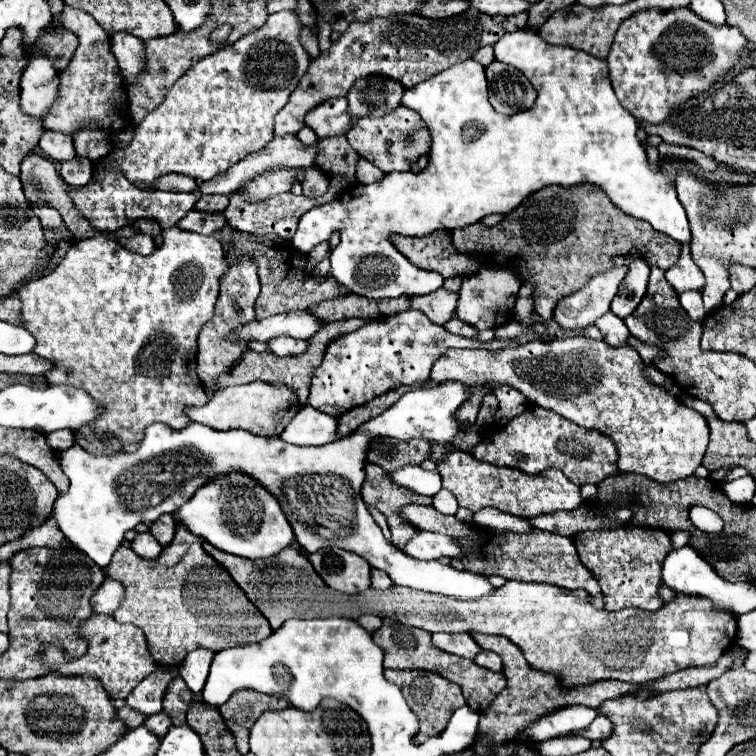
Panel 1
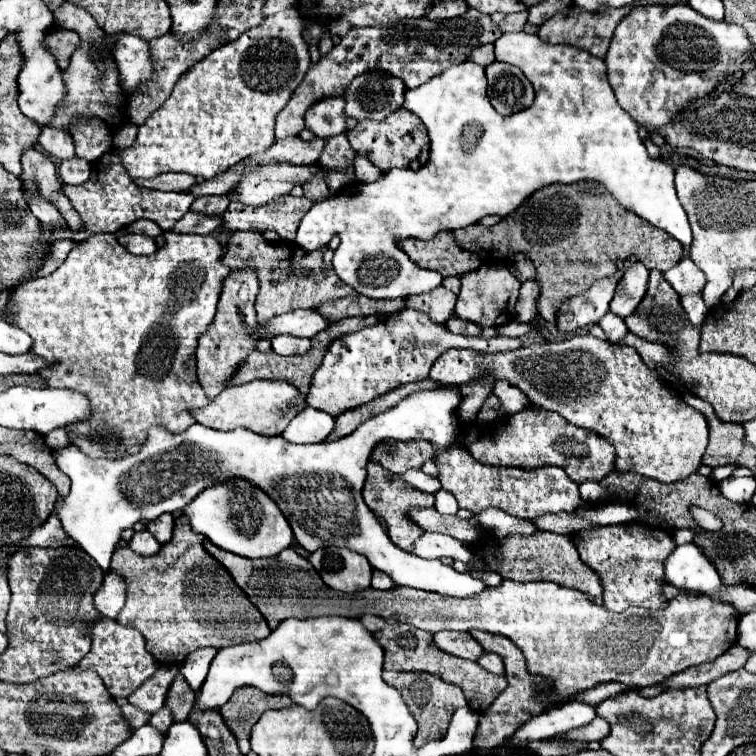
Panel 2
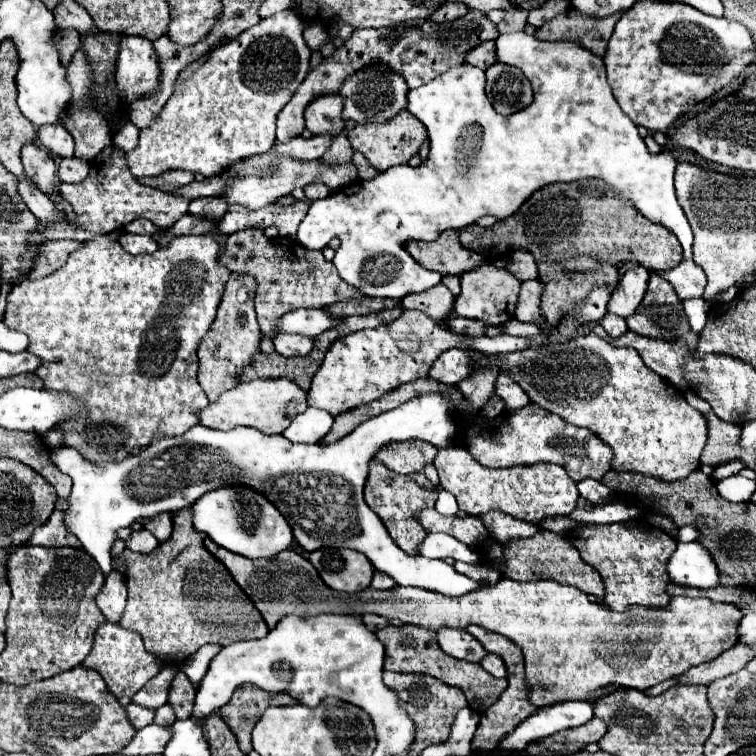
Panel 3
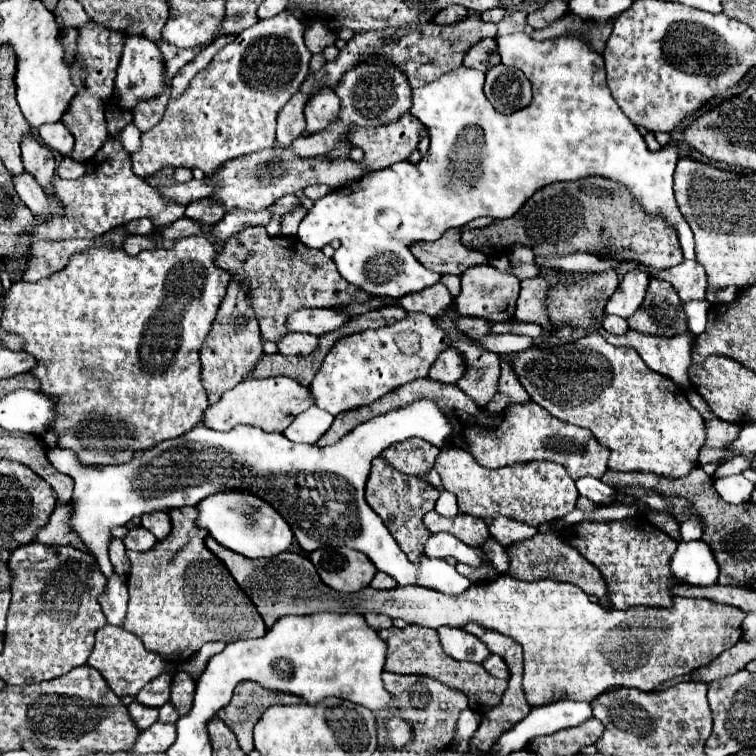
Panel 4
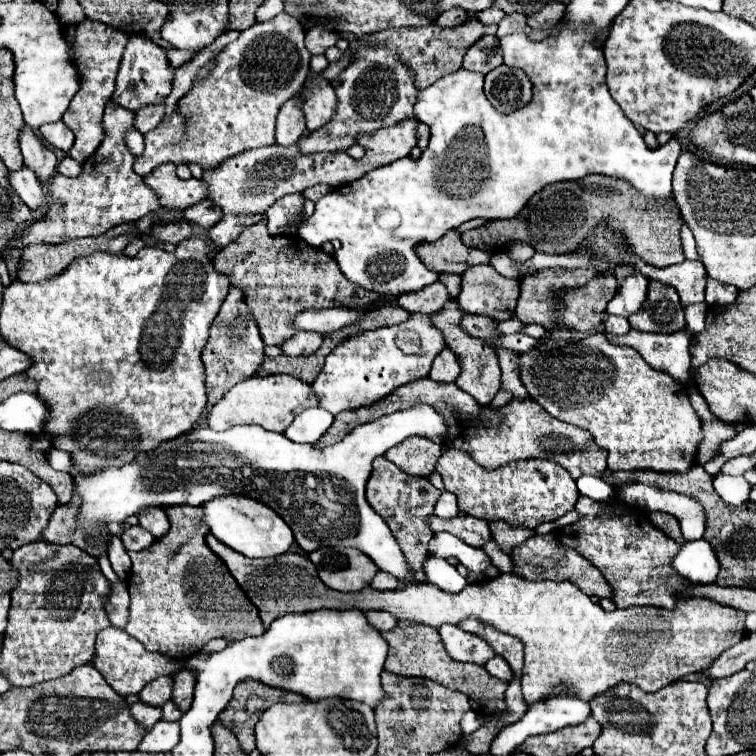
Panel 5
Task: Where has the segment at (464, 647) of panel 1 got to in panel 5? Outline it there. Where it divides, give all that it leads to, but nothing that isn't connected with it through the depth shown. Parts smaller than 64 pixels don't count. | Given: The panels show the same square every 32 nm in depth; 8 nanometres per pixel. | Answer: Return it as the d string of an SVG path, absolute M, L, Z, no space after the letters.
M444 624L438 628L438 632L446 652L458 662L486 664L494 656L492 648L484 640L480 640L480 636L472 636L470 632L464 632L458 626Z

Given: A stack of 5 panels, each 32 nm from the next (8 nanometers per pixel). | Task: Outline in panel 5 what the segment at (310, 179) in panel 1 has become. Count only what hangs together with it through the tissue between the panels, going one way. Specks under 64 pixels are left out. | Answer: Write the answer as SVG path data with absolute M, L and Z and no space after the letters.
M310 186L310 188L306 188L302 194L304 194L304 198L310 198L312 202L318 202L322 196L326 196L328 192L330 192L332 188L328 188L328 186Z

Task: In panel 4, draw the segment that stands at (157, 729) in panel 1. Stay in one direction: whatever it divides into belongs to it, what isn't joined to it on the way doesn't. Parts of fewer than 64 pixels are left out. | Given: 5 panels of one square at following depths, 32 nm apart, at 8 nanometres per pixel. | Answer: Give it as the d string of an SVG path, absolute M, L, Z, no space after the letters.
M168 702L168 704L164 704L162 708L160 708L160 714L158 714L158 722L162 722L162 724L166 724L166 722L170 722L170 724L174 724L178 720L178 714L176 714L176 710L172 708L172 704Z

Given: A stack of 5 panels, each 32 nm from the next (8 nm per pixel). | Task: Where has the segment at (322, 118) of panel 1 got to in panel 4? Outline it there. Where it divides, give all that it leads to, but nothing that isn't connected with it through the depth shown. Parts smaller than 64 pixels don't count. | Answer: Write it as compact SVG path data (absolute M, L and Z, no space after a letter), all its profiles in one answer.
M332 90L316 92L304 108L306 130L310 130L312 134L326 130L334 120L338 120L338 112L340 112L340 98L336 96L336 92Z

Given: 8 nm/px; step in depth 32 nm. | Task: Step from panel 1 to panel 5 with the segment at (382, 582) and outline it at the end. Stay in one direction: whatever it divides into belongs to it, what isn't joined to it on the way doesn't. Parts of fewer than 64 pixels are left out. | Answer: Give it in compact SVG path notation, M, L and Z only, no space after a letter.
M378 572L378 574L374 576L374 580L372 580L370 586L376 588L376 590L396 590L400 584L398 584L398 580L396 580L394 576L390 576L390 574L386 574L386 572Z

